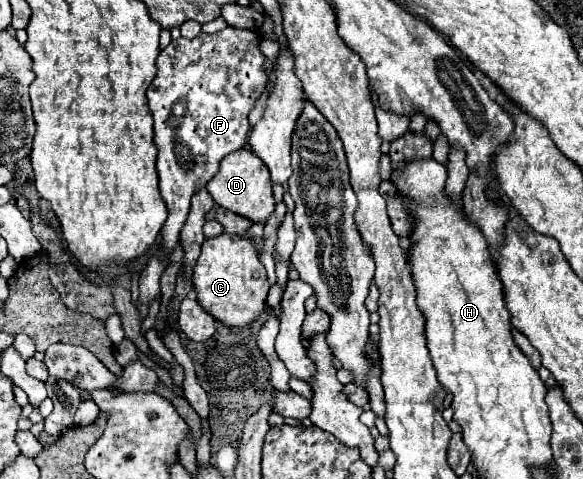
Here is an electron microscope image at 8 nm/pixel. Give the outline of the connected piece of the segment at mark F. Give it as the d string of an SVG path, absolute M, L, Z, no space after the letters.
M225 27L223 31L213 35L201 33L191 41L183 37L171 41L157 57L157 77L147 89L147 99L155 119L155 145L159 149L159 191L169 209L169 217L161 229L161 245L169 251L169 255L173 253L179 241L179 231L189 215L191 197L197 189L205 187L215 177L225 155L245 145L245 137L251 131L247 115L265 87L265 73L261 69L265 55L259 49L259 39L261 35L257 31Z

